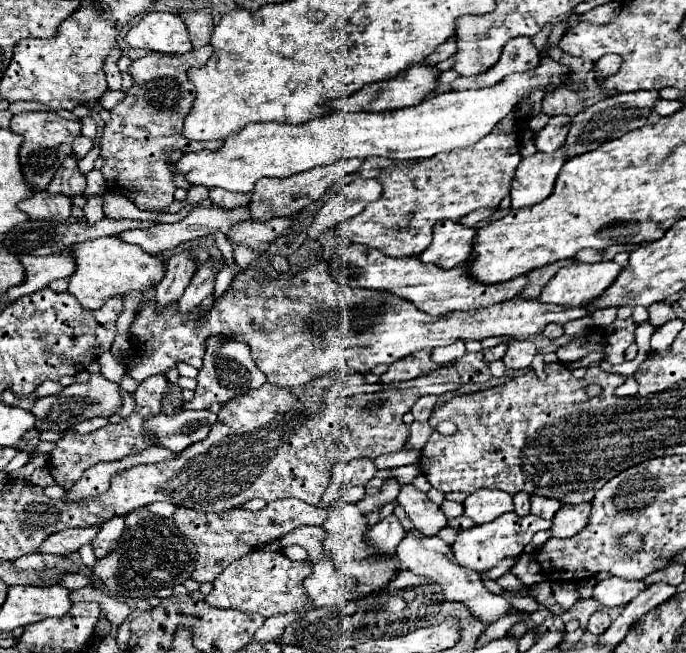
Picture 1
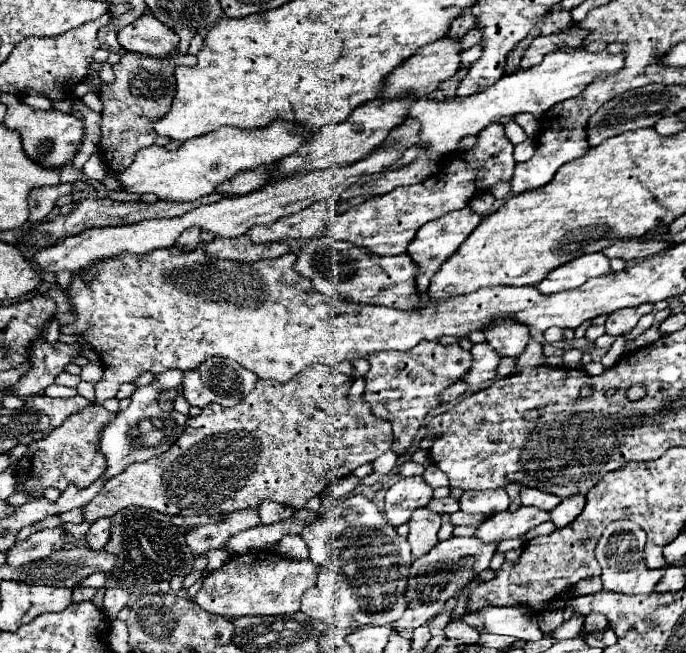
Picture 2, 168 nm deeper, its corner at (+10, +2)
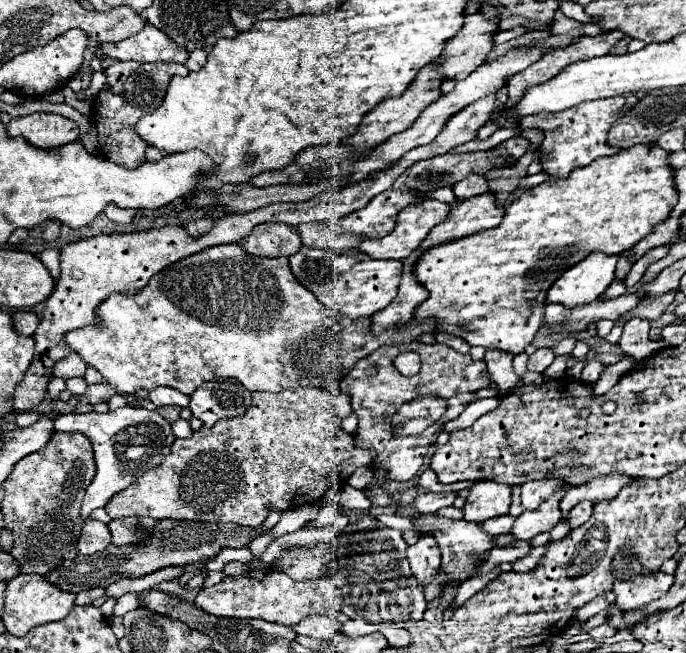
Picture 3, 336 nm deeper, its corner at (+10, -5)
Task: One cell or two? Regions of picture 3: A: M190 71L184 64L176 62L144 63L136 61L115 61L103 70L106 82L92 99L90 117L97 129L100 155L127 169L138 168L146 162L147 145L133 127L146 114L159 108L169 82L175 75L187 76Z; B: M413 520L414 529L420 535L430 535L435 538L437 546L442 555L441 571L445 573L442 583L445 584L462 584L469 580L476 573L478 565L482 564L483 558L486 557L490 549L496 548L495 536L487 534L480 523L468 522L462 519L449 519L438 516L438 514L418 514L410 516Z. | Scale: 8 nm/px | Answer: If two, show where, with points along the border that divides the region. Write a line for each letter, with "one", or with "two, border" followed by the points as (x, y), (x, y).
A: one
B: one

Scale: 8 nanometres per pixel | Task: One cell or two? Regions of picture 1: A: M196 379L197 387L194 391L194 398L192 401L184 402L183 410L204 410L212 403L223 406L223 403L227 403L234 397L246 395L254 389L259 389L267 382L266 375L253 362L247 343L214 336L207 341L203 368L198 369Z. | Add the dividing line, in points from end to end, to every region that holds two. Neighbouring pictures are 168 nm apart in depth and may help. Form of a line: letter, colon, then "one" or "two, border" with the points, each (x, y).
A: one

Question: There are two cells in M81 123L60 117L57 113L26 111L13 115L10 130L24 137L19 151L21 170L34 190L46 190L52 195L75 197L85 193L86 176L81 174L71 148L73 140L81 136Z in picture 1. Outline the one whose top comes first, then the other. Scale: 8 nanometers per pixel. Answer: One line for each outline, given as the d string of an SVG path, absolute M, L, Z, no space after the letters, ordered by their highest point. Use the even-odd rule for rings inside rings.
M26 111L13 115L10 130L24 137L19 151L21 170L25 180L34 190L46 190L53 180L55 172L66 157L73 154L73 140L81 136L81 123L60 117L57 113L43 111Z
M66 157L63 164L59 166L59 170L55 172L53 180L47 185L46 191L52 195L65 195L67 197L75 197L85 193L86 176L81 174L77 166L76 157Z

